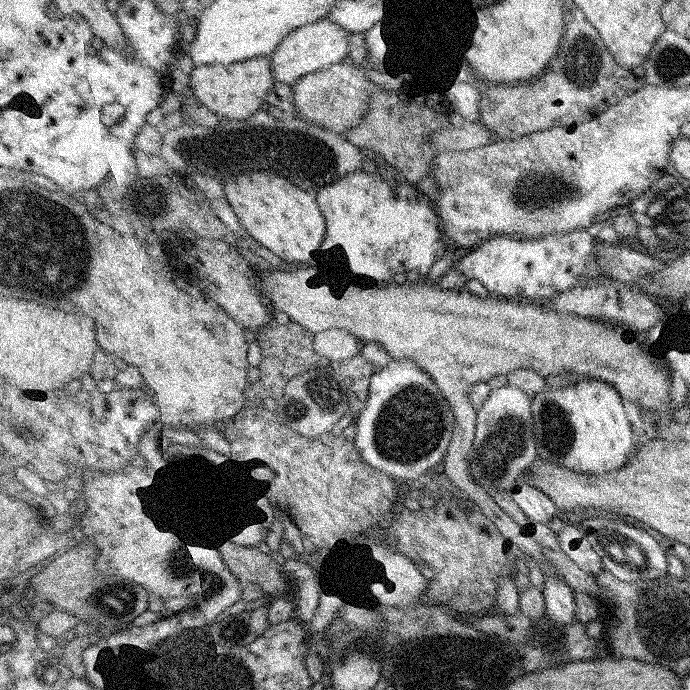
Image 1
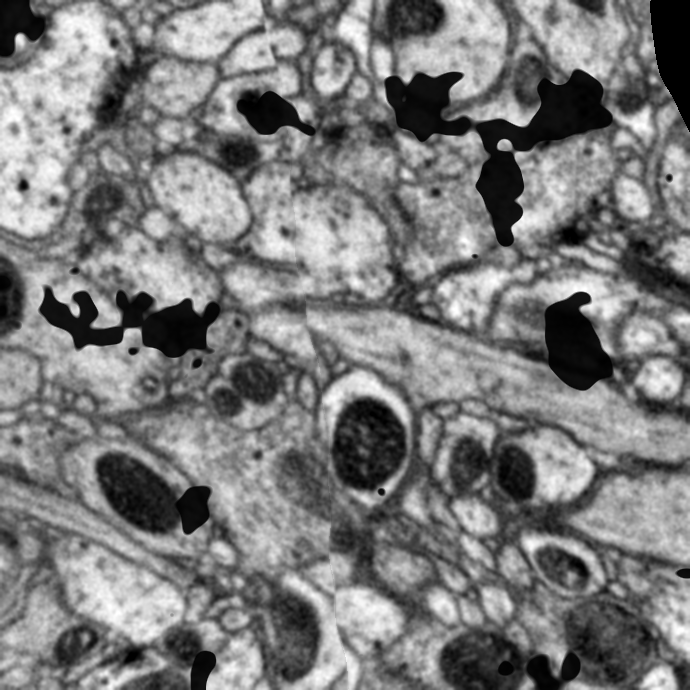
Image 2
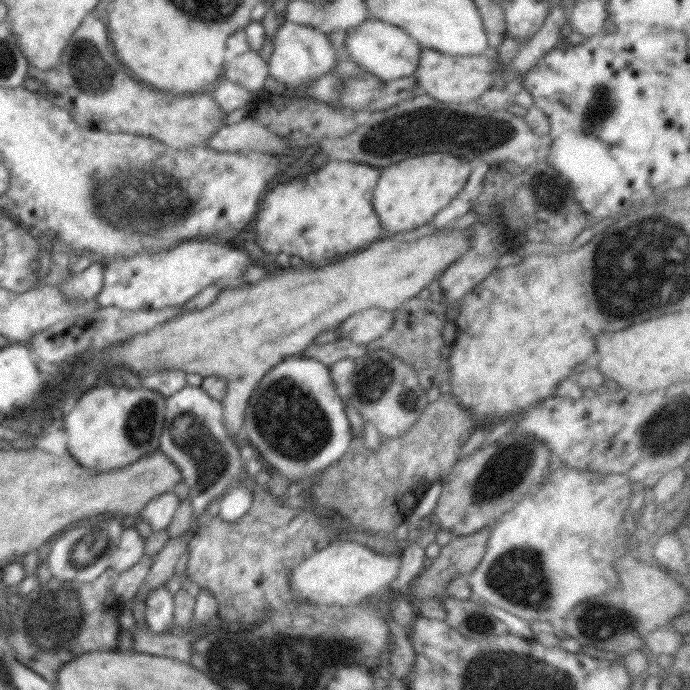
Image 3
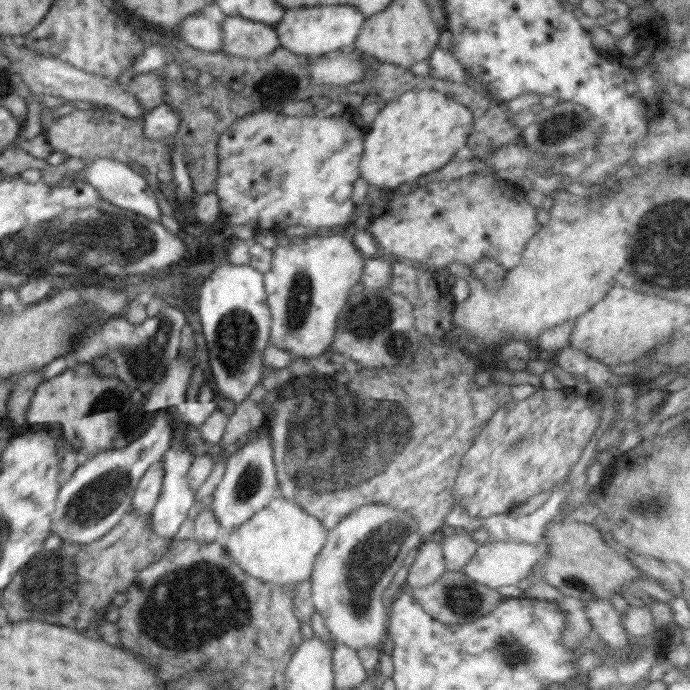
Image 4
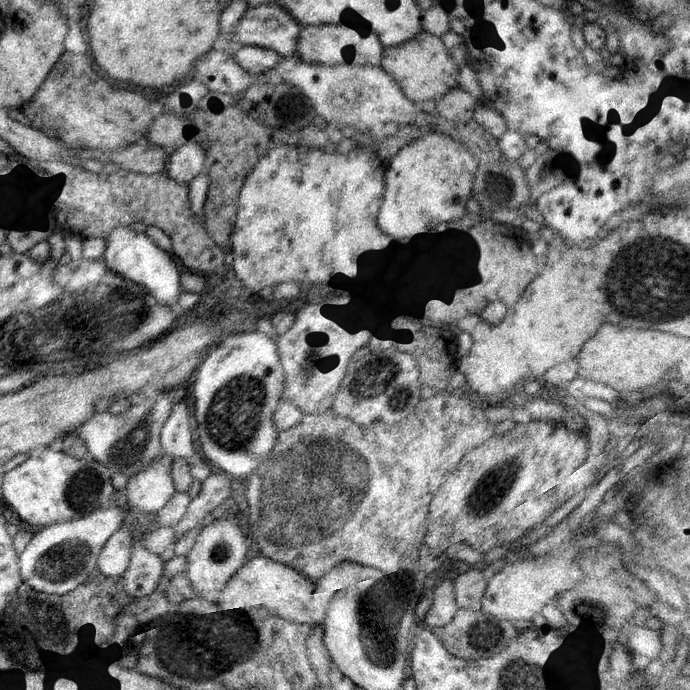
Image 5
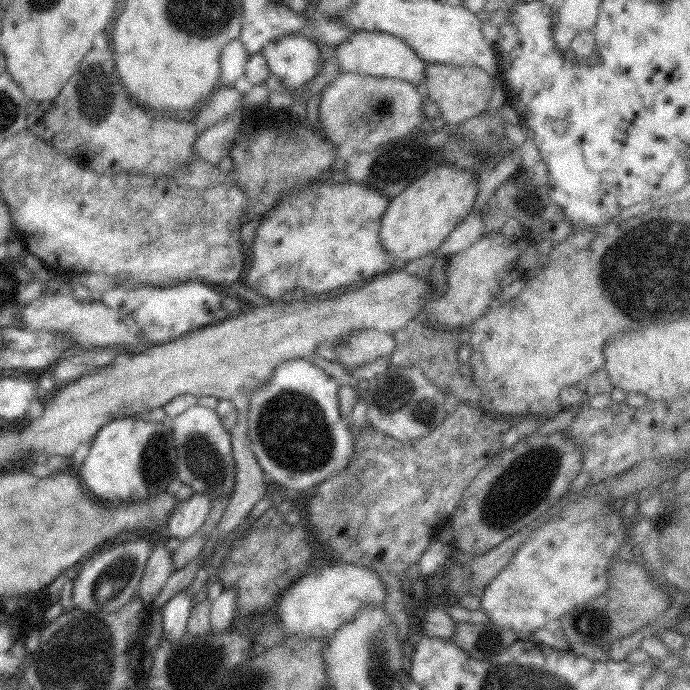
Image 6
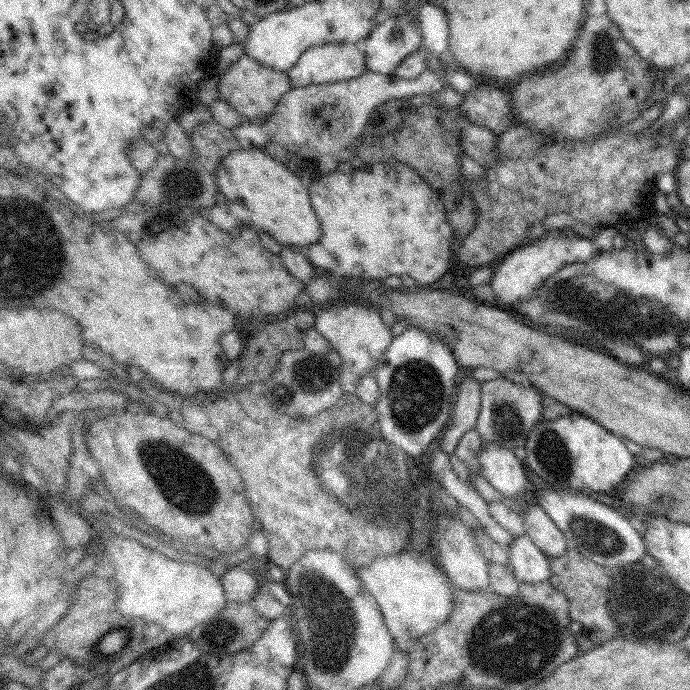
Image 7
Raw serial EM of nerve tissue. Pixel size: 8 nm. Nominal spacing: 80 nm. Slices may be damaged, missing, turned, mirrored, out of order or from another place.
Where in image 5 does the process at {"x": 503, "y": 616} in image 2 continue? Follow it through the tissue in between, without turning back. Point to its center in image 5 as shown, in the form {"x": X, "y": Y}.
{"x": 140, "y": 582}

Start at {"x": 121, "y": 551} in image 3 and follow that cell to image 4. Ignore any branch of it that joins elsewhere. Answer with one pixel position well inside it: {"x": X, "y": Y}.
{"x": 149, "y": 490}

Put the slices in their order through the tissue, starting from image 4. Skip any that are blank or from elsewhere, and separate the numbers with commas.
4, 5, 7, 2, 6, 1, 3

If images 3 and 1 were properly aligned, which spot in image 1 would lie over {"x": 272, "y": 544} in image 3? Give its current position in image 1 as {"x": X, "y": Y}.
{"x": 429, "y": 543}

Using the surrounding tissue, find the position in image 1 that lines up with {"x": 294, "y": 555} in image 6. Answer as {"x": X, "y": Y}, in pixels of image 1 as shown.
{"x": 419, "y": 536}

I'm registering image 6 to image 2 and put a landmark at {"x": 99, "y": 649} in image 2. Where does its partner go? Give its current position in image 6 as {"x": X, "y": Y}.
{"x": 561, "y": 632}

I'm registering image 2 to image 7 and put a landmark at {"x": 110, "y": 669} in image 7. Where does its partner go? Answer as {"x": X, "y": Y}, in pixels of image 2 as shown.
{"x": 80, "y": 669}

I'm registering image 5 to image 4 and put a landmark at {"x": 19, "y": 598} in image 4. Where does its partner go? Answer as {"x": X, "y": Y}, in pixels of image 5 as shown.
{"x": 5, "y": 647}

